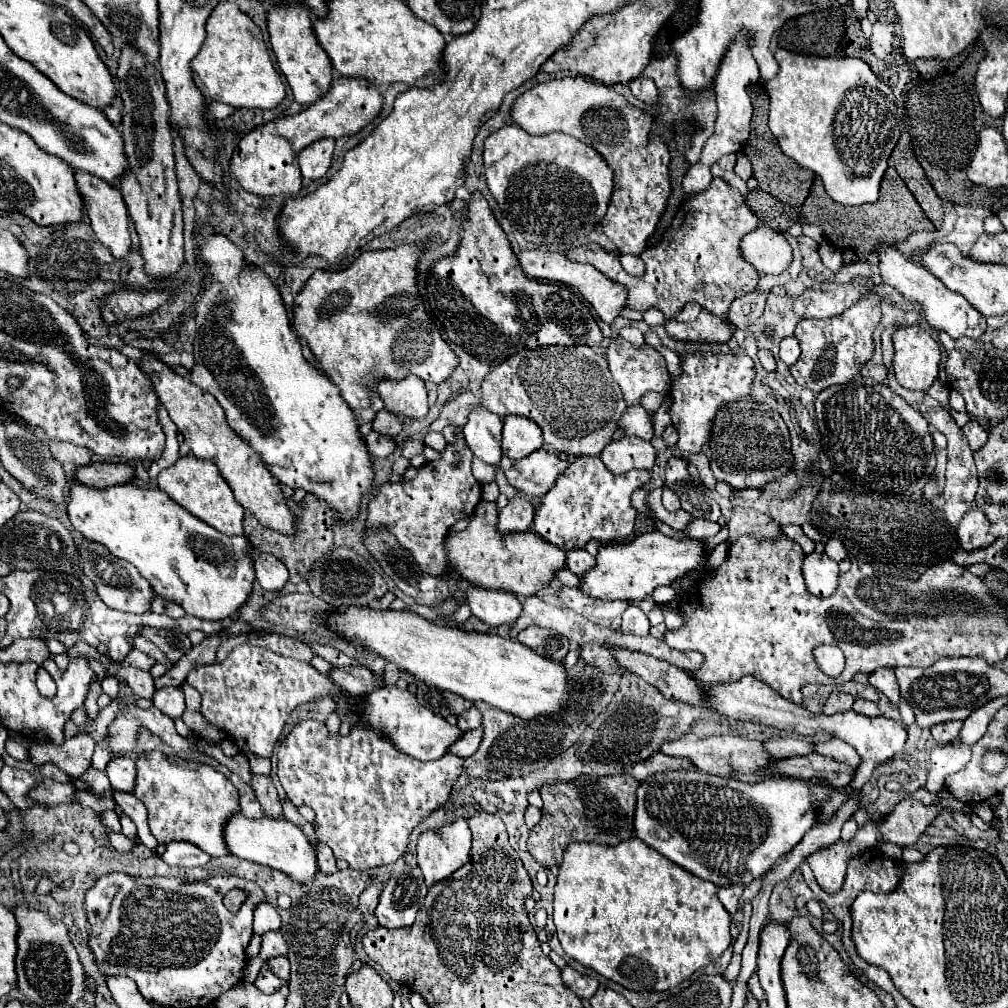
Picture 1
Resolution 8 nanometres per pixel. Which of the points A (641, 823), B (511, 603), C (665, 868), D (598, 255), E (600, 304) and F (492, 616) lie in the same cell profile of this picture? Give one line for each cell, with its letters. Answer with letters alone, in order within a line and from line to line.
A
B F
C
D
E

